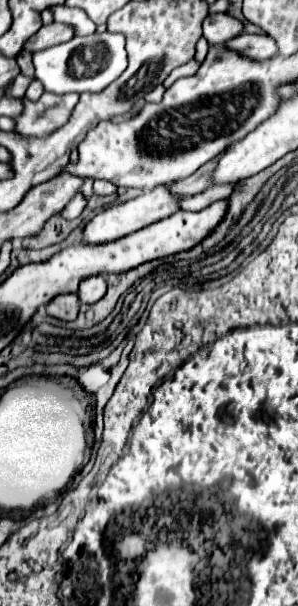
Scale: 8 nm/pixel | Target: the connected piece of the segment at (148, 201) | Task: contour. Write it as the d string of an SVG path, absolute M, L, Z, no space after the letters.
M158 186L134 200L128 200L124 204L116 204L116 206L108 206L104 208L100 214L96 214L84 228L84 238L82 242L84 244L102 244L102 242L112 242L112 240L118 240L126 234L132 234L134 230L140 230L148 224L154 224L162 218L168 218L170 214L178 212L180 210L180 200L182 196L178 194L172 194L168 186Z

